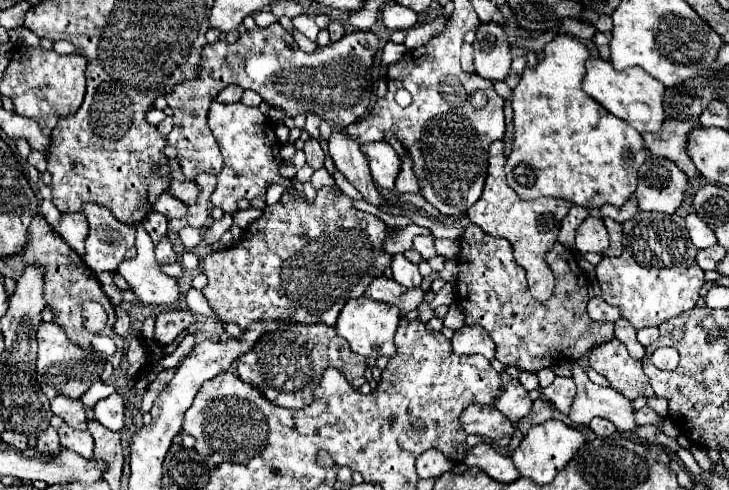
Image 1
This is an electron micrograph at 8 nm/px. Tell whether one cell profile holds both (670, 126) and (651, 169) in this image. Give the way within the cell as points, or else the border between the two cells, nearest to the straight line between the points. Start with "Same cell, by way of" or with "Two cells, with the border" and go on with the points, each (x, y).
Two cells, with the border (648, 154), (663, 156), (664, 158), (669, 158), (670, 160), (673, 160), (686, 173), (686, 176), (688, 176), (689, 179)

